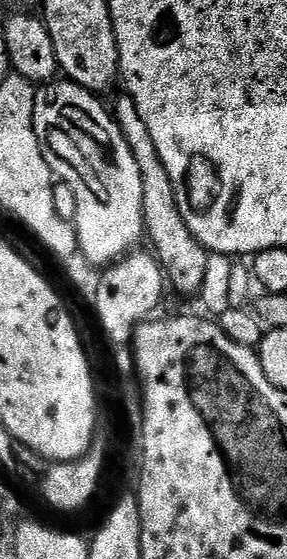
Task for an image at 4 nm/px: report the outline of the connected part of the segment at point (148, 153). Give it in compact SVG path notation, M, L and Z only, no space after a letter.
M123 95L114 105L114 120L122 131L130 151L134 155L134 163L138 163L138 171L142 179L142 219L144 220L144 237L149 241L160 268L163 269L167 284L176 293L187 299L195 298L202 287L202 275L206 271L209 250L205 249L198 239L186 227L186 219L182 219L182 211L178 211L178 199L174 195L174 183L170 183L170 175L158 155L158 147L154 147L154 139L150 139L150 131L146 128L146 119L138 111L134 99Z

